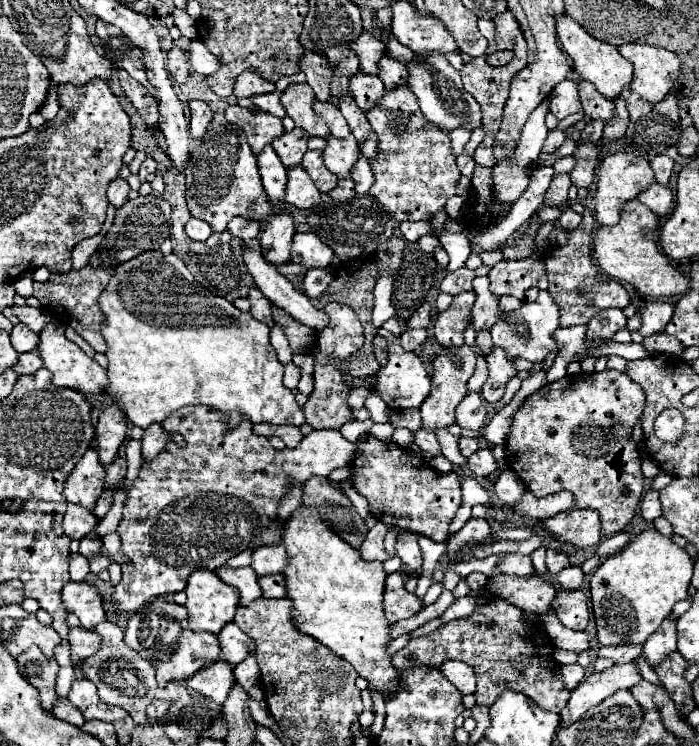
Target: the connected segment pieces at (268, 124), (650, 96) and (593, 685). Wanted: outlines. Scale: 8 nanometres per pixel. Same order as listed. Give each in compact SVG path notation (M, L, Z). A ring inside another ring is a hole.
M229 106L225 110L225 118L231 124L237 124L245 130L249 146L255 156L261 154L267 144L271 144L275 138L279 138L285 132L279 118L265 112L253 112L241 106Z
M623 44L619 48L619 52L635 68L631 92L639 94L647 102L661 102L671 90L675 90L677 78L681 76L681 64L679 64L679 58L673 52L663 50L663 48L655 48L655 46L647 46L647 44Z
M627 662L627 664L617 664L611 666L599 674L587 676L575 690L571 690L571 698L567 706L559 712L561 714L561 724L573 724L587 712L589 708L597 706L605 698L613 696L617 690L631 690L637 682L641 682L641 672L637 668L637 662Z

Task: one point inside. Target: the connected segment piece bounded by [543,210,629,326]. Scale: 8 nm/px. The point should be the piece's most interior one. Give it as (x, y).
(579, 288)

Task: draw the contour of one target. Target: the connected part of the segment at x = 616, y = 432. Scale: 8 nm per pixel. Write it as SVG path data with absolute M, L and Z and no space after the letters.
M583 372L577 376L565 376L561 380L549 382L541 386L535 394L531 394L515 414L511 426L511 440L507 438L505 444L507 464L511 460L511 468L535 496L547 496L561 490L569 490L577 498L577 508L599 510L603 538L607 538L623 530L631 522L645 486L641 458L633 442L633 426L643 414L643 408L645 394L639 384L631 382L625 372Z

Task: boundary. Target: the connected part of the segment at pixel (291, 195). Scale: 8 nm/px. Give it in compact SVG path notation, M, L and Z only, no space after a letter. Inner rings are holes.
M289 168L287 172L287 202L297 206L299 210L309 210L321 204L321 192L315 188L311 176L307 176L305 168Z

